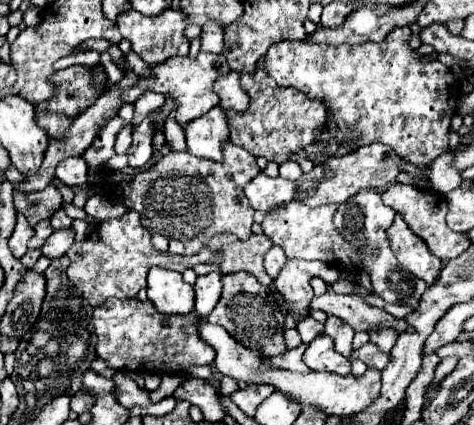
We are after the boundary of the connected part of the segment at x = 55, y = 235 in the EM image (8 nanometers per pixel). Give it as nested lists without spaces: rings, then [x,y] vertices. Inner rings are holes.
[[[67,229],[67,231],[53,231],[51,237],[47,239],[47,243],[41,247],[41,253],[49,259],[59,259],[65,255],[65,251],[71,247],[71,241],[75,239],[75,231]]]

